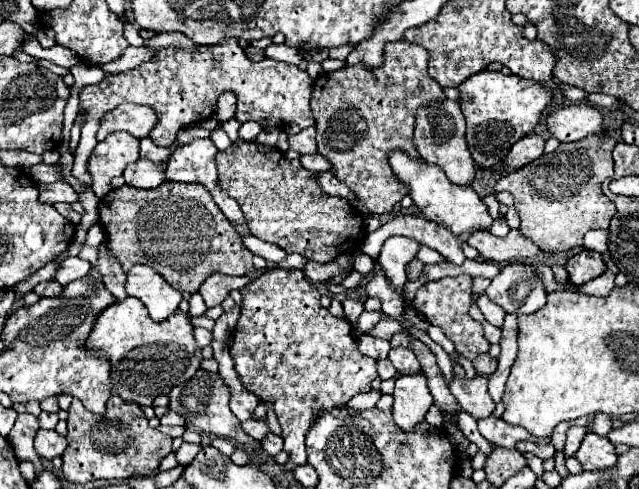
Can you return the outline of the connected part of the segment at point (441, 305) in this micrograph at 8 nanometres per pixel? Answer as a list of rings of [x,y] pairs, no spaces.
[[[460,275],[460,277],[444,277],[440,281],[426,283],[418,289],[412,305],[416,307],[418,313],[422,313],[432,325],[440,327],[446,337],[454,343],[456,353],[462,357],[474,361],[478,355],[484,355],[490,351],[490,343],[484,339],[482,325],[474,321],[468,313],[470,309],[470,297],[472,297],[472,277],[470,275]]]

